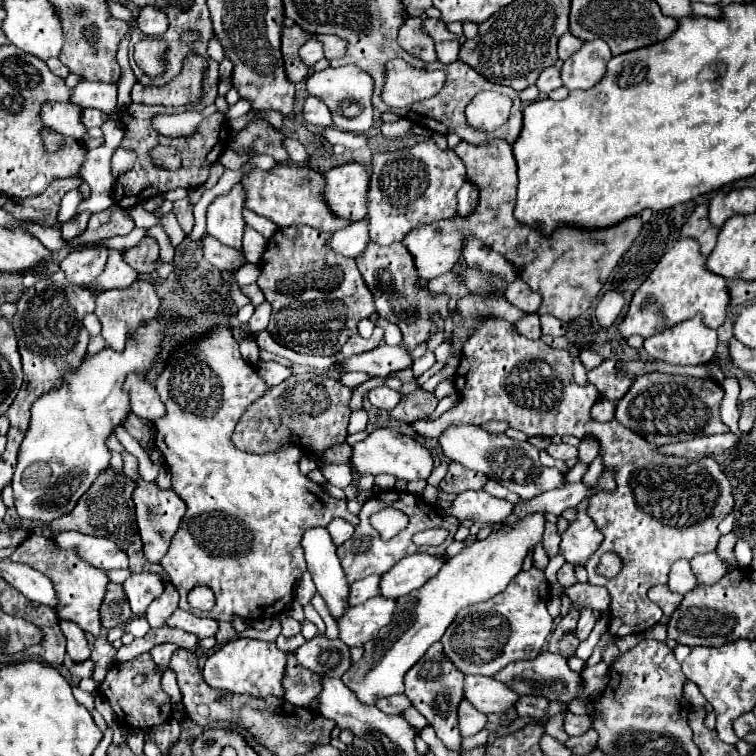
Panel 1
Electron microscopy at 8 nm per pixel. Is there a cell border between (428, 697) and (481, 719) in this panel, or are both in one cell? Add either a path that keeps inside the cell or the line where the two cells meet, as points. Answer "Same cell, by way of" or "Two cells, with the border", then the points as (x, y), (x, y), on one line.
Two cells, with the border (462, 738), (459, 732), (457, 716), (459, 704), (462, 701), (464, 701)

